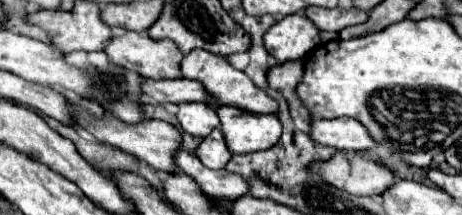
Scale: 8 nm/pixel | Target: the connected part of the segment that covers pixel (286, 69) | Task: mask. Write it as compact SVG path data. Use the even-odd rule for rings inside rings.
M295 60L295 62L285 62L281 66L273 66L271 72L267 74L267 80L271 88L279 90L287 98L293 118L303 118L305 122L311 122L313 116L307 112L307 108L297 96L297 84L301 76L303 76L303 62Z

